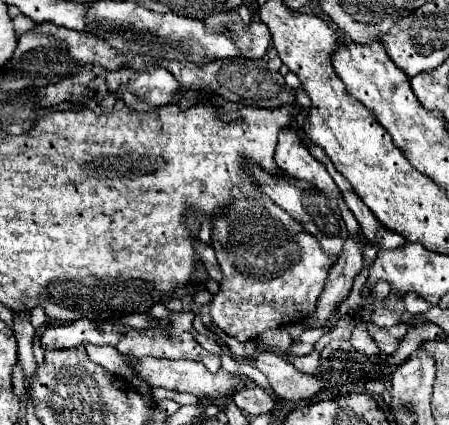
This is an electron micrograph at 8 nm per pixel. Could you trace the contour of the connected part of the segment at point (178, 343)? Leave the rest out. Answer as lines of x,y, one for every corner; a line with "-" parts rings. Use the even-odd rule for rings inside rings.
131,330
120,336
117,350
135,358
189,358
203,362
209,372
217,372
221,368
219,356
207,352
201,344
197,344
197,340
189,332
181,336
169,336
163,335
160,330

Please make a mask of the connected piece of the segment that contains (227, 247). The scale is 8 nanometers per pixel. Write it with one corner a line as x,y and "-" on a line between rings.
233,188
233,204
213,222
211,246
223,270
223,282
219,286
221,290
211,302
211,316
213,322
229,336
237,338
239,342
247,342
257,338
267,328
281,328
315,312
317,298
327,280
327,270
331,268
331,260
321,250
319,242
269,196
261,194
259,198
249,200
237,188

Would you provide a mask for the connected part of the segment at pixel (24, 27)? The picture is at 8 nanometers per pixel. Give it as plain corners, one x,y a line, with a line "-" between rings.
9,6
9,16
11,16
11,20
13,20
13,26
15,26
15,34
17,36
21,36
23,32
27,32
27,30
31,30
35,24
23,14
23,12
19,12
15,6

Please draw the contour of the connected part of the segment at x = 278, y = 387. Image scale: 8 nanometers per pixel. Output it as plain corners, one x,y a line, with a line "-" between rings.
269,350
257,352
251,362
267,376
273,392
283,400
309,400
315,392
327,388
321,380
295,370
287,360

